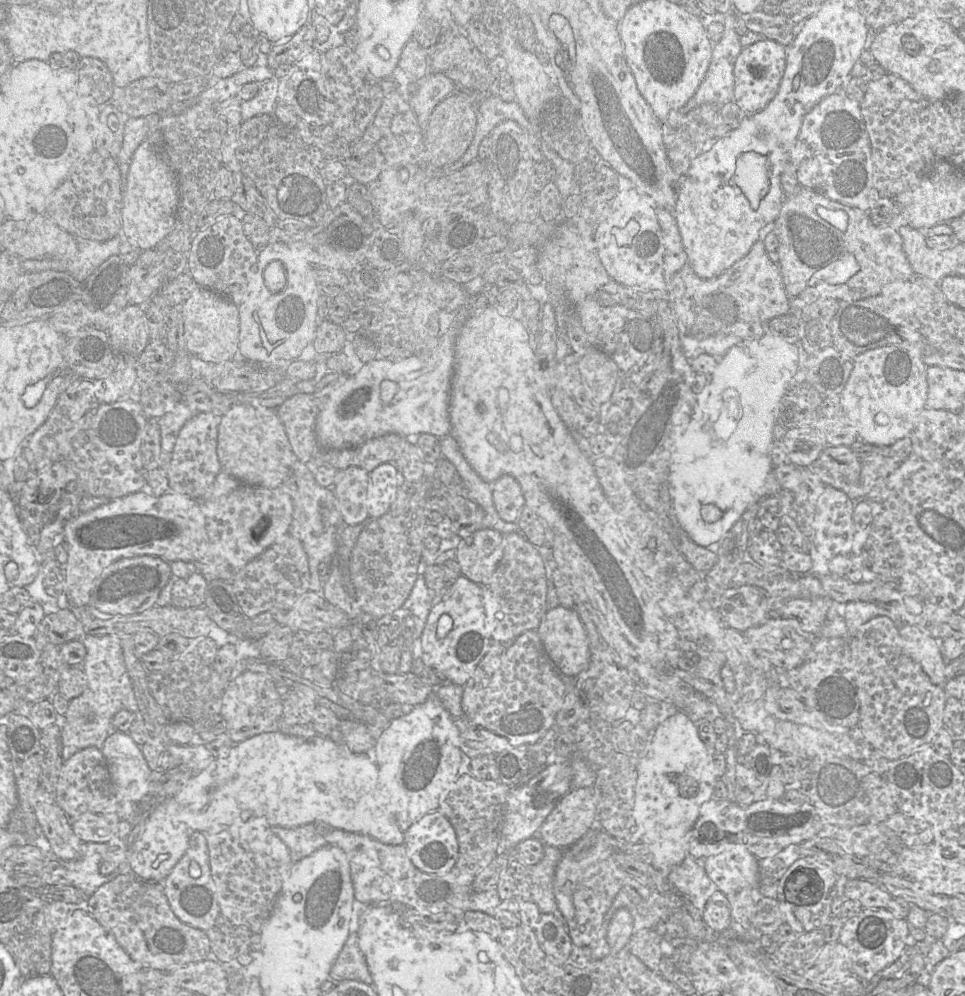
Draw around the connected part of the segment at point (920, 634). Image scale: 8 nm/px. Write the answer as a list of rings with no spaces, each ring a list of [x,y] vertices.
[[[901,624],[899,635],[907,654],[917,662],[934,685],[946,681],[946,661],[940,651],[940,643],[924,629]]]

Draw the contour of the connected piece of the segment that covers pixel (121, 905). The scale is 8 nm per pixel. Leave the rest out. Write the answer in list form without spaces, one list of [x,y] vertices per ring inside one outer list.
[[[133,872],[121,874],[100,886],[90,897],[87,897],[87,901],[88,912],[92,917],[114,936],[142,968],[170,972],[177,967],[213,958],[208,933],[179,920],[172,911],[160,882],[143,880]]]

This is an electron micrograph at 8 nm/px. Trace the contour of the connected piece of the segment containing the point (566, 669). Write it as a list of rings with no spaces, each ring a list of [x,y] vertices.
[[[562,605],[548,610],[537,631],[549,659],[560,674],[575,677],[588,668],[591,656],[588,635],[576,611]]]

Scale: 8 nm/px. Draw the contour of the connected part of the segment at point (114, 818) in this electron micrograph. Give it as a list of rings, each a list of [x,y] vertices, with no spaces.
[[[118,799],[107,800],[77,818],[69,818],[75,834],[83,842],[104,843],[118,836],[121,818],[118,814]]]

